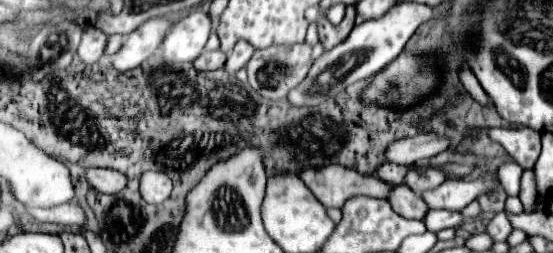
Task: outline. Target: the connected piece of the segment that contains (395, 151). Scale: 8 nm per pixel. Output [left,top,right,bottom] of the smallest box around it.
[386,133,448,165]

